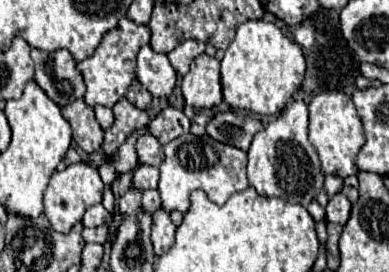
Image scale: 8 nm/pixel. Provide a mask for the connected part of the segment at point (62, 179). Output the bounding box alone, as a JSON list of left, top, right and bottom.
[44,162,106,232]

